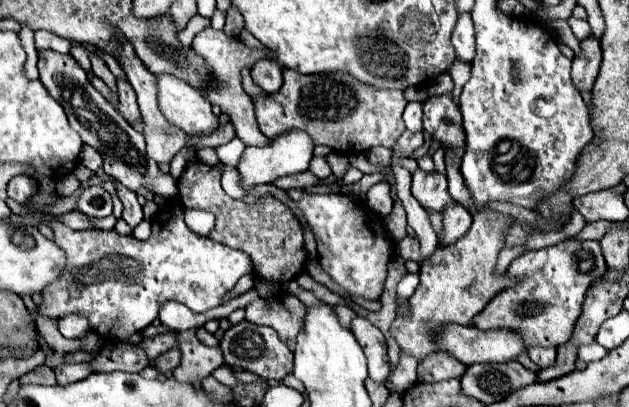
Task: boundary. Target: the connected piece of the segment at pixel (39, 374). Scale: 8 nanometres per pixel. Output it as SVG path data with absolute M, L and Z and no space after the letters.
M37 366L33 372L27 372L19 378L21 384L57 384L55 372L49 366Z

